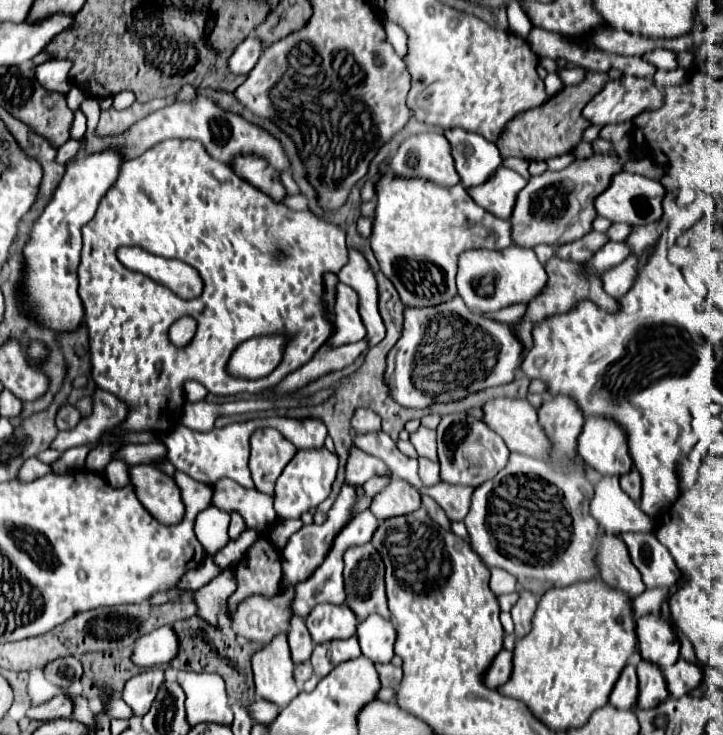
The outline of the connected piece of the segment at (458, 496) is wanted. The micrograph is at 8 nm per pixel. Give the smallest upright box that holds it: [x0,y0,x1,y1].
[419,482,473,522]

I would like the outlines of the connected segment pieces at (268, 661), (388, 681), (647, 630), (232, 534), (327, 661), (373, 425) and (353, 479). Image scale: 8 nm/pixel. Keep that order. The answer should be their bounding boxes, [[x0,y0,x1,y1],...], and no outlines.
[[253,634,299,708],[377,664,403,690],[637,614,679,668],[229,514,245,540],[311,636,361,676],[351,408,381,434],[345,446,391,486]]

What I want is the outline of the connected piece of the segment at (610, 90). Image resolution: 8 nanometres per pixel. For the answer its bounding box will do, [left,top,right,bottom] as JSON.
[583,76,663,126]

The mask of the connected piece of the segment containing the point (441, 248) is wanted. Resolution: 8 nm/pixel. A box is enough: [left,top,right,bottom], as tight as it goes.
[371,172,509,308]

